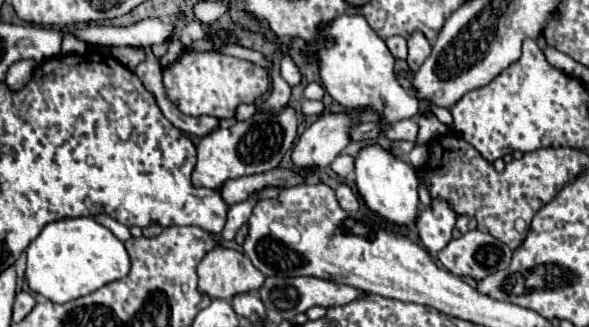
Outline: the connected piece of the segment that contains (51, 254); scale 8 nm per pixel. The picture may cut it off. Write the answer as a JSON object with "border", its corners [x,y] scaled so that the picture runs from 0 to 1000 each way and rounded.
{"border":[[[117,664],[80,682],[42,774],[42,847],[53,890],[90,927],[114,927],[151,902],[195,853],[209,853],[222,817],[212,749],[158,664]]]}

